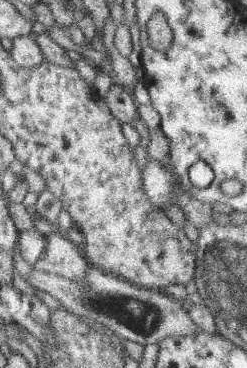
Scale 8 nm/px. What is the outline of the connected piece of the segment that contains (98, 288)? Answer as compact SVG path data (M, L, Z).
M89 265L83 283L33 269L26 277L33 288L50 293L61 303L61 307L83 317L94 319L113 330L120 337L136 341L141 345L152 345L169 336L205 335L188 314L187 303L172 298L157 289L137 286L123 278L109 274L99 267Z

